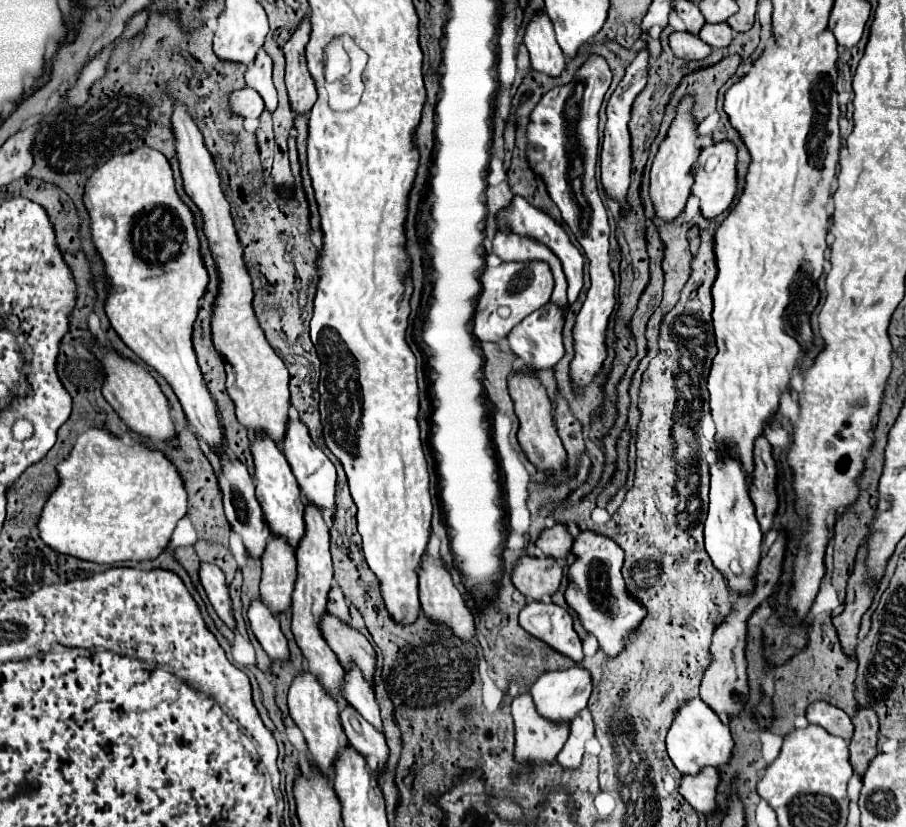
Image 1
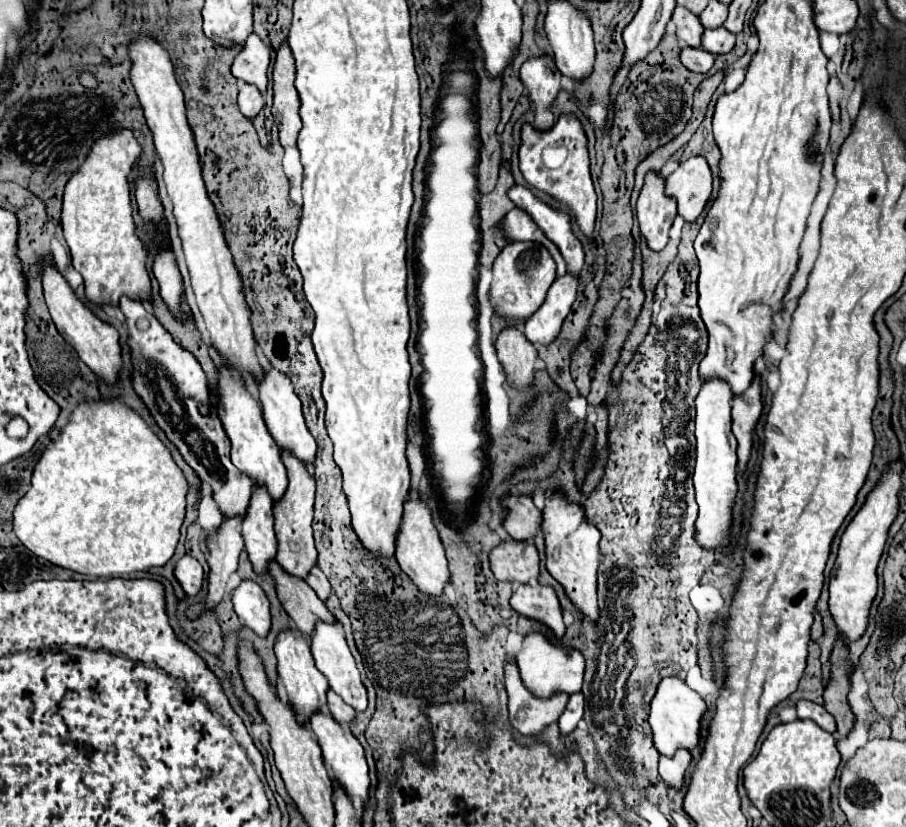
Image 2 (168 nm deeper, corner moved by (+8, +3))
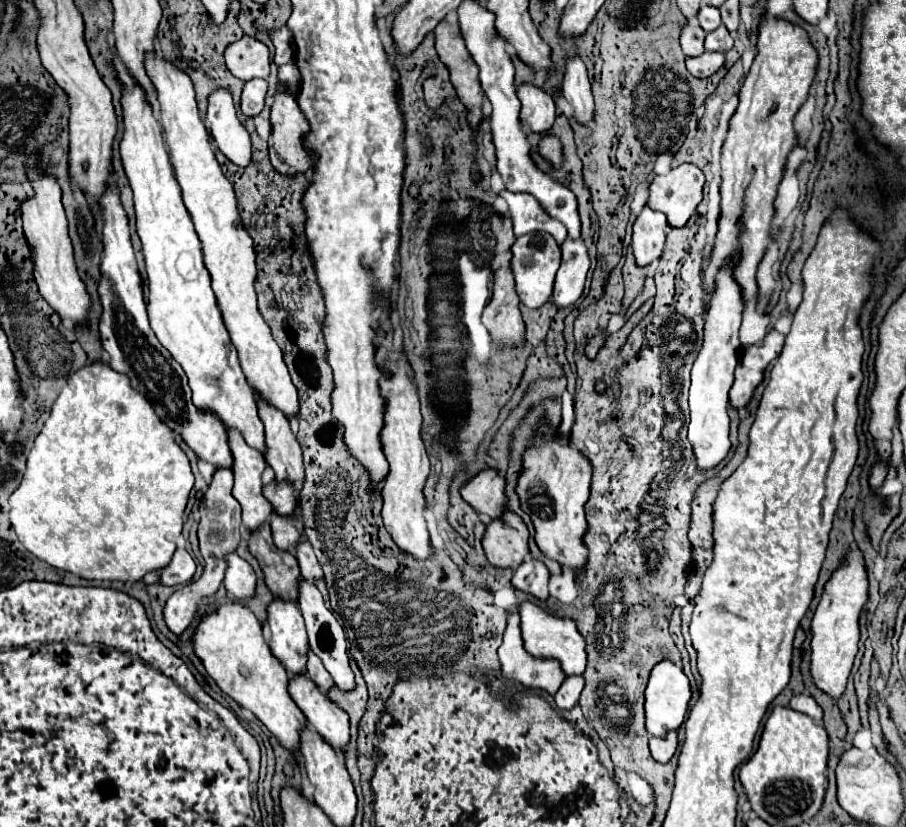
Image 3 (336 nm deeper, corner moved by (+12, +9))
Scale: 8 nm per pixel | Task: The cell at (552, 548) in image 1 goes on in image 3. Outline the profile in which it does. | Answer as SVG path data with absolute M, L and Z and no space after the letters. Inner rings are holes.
M484 470L472 478L462 490L462 498L478 512L488 514L490 518L500 518L506 510L506 480L494 470Z

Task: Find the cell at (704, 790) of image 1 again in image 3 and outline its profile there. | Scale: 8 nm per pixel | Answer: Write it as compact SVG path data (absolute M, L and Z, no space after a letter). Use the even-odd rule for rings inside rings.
M670 732L666 740L650 738L650 752L652 752L652 758L656 762L662 762L662 764L670 762L670 758L676 752L676 748L678 748L678 736L676 736L676 732Z

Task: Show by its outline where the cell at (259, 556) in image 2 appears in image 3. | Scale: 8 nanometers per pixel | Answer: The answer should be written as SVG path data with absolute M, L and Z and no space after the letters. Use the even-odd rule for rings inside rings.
M228 430L228 444L234 454L232 496L242 506L242 528L250 534L262 526L272 512L272 504L262 494L262 472L266 460L258 450L250 448L236 430Z

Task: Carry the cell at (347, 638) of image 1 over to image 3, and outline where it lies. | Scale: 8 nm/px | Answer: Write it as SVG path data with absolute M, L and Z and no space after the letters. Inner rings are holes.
M268 522L254 530L248 544L252 556L258 560L260 568L266 576L266 586L280 600L296 600L298 602L298 584L300 584L300 568L296 558L290 552L282 552L274 546L270 536Z

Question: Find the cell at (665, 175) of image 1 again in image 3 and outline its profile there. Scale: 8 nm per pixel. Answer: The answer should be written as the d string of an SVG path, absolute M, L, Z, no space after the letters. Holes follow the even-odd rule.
M644 206L634 222L632 236L632 248L638 266L646 266L662 256L666 230L668 230L666 216L662 216L662 212L652 210L650 206Z

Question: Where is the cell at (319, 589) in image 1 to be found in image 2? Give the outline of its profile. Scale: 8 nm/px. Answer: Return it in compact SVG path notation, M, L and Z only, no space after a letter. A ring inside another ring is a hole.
M282 450L282 462L288 470L288 488L280 500L274 502L274 532L278 540L276 562L292 576L306 578L310 568L316 564L316 548L312 538L312 508L314 508L314 476L306 470L306 464L300 462L288 450Z

